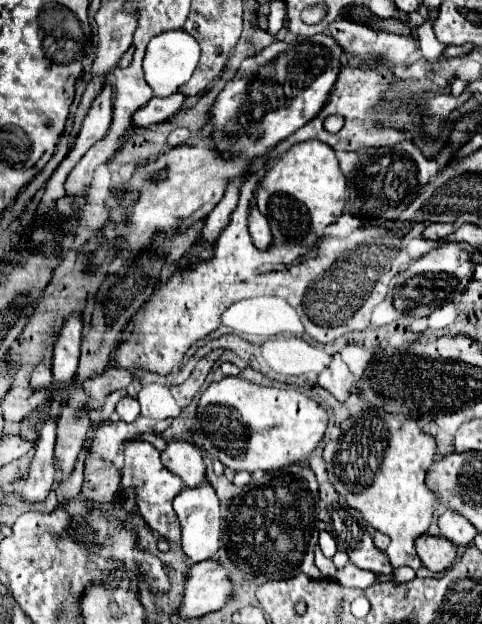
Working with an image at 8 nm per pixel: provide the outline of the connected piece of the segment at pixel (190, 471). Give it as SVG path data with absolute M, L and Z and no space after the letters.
M172 440L162 452L162 464L178 474L186 486L198 486L206 476L200 450L188 440Z

